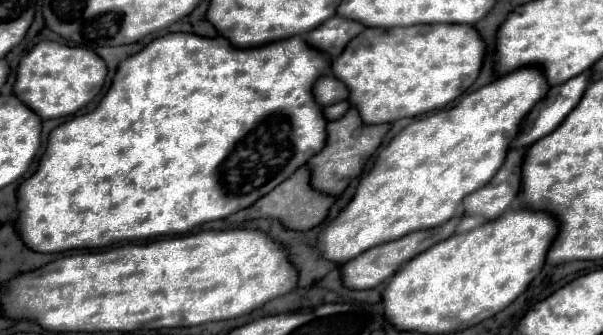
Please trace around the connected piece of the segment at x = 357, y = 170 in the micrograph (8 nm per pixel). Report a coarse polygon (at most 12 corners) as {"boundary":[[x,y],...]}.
{"boundary":[[355,106],[327,124],[309,160],[311,184],[341,194],[361,176],[391,124],[365,124]]}

